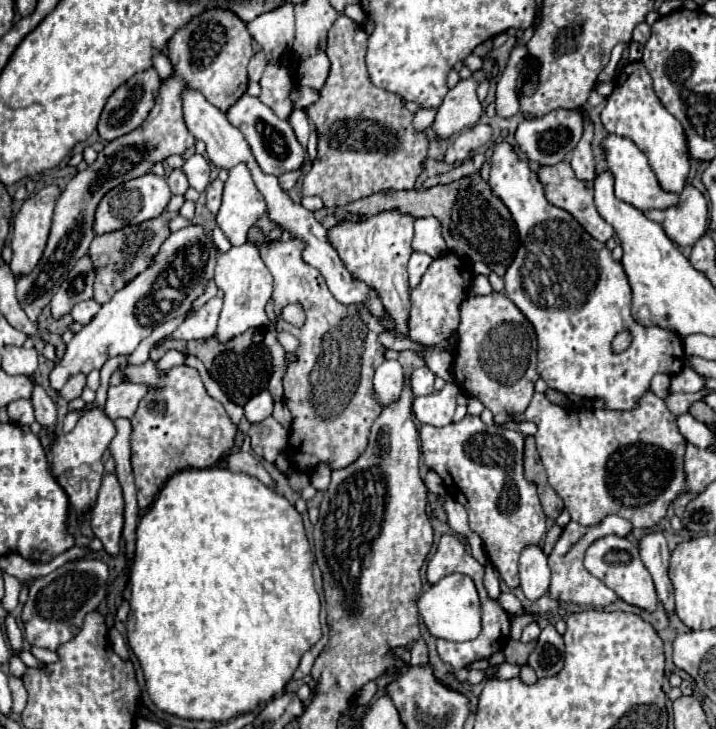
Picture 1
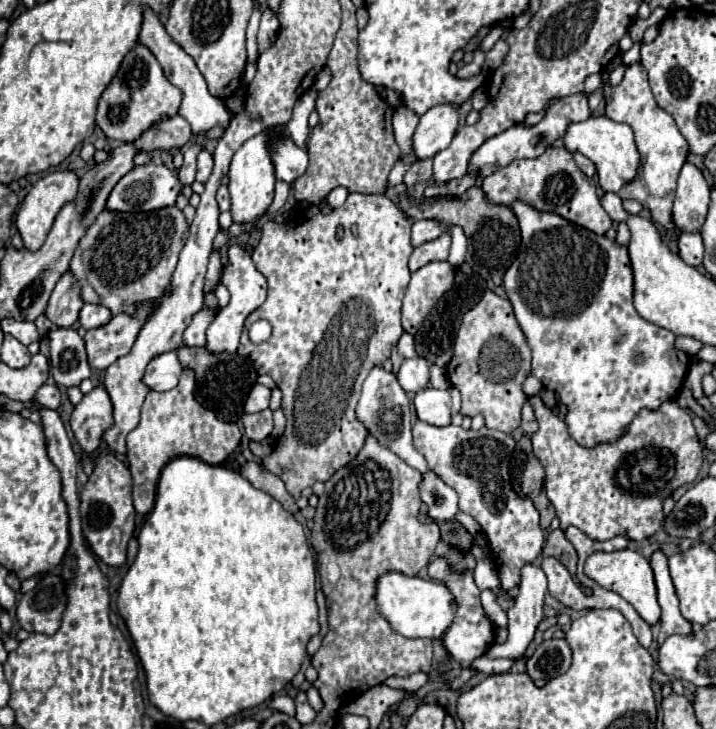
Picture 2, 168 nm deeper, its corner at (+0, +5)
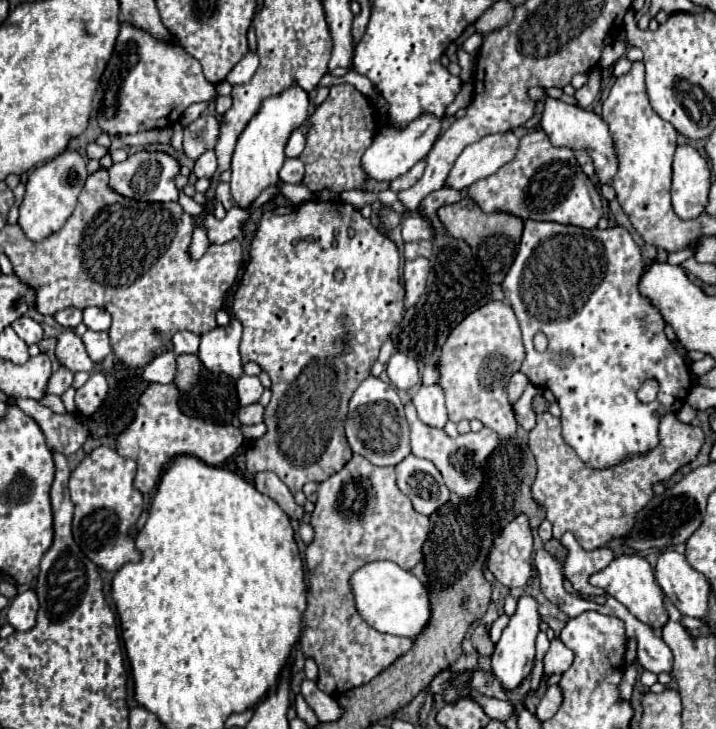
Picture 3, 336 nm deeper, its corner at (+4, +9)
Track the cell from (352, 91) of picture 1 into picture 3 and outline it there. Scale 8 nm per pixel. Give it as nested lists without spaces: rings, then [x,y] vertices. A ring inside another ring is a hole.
[[[335,84],[323,104],[317,106],[313,116],[309,118],[307,146],[299,160],[305,164],[305,180],[303,184],[311,192],[331,190],[345,192],[359,188],[367,176],[361,170],[361,156],[371,146],[375,136],[375,108],[373,104],[359,94],[349,84]]]

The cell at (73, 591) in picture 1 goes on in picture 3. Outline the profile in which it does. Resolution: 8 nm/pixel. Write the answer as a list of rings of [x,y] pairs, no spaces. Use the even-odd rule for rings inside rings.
[[[25,590],[15,596],[15,600],[9,606],[7,612],[7,622],[15,630],[31,630],[35,626],[35,616],[37,616],[37,596],[33,590]]]

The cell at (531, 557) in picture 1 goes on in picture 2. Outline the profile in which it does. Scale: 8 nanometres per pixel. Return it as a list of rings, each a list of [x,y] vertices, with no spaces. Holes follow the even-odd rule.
[[[527,562],[521,568],[521,584],[519,584],[519,596],[515,598],[513,608],[507,610],[507,618],[509,618],[509,638],[503,646],[491,646],[485,656],[489,658],[513,658],[519,660],[525,652],[525,648],[529,646],[529,642],[533,640],[533,634],[537,630],[537,624],[543,620],[543,596],[547,592],[547,576],[543,572],[541,566],[535,566],[531,562]]]

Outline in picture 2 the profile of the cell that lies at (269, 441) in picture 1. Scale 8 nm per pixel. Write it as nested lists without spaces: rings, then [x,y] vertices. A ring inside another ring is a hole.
[[[267,408],[257,414],[245,414],[243,426],[245,426],[245,434],[251,442],[263,442],[273,430],[273,412]]]

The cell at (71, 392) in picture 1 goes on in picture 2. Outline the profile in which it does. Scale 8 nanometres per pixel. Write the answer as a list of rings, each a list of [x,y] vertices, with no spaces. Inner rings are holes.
[[[75,328],[49,330],[47,338],[51,344],[51,374],[57,386],[79,386],[81,380],[91,376],[83,338],[77,334]]]

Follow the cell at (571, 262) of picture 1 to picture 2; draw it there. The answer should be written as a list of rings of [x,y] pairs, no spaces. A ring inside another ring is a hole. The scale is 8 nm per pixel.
[[[515,200],[515,204],[511,204],[511,210],[515,212],[519,226],[521,226],[521,248],[519,248],[519,256],[517,260],[509,266],[509,270],[503,276],[503,288],[507,292],[509,302],[513,304],[515,316],[519,326],[523,328],[523,334],[527,338],[527,344],[533,352],[533,370],[531,374],[537,376],[543,386],[555,394],[559,394],[561,402],[567,404],[569,412],[567,412],[567,426],[569,426],[569,434],[583,446],[595,446],[599,442],[613,442],[617,440],[625,426],[633,420],[633,416],[641,410],[641,408],[649,408],[649,410],[657,410],[661,406],[661,402],[677,398],[681,384],[687,376],[689,370],[689,358],[679,358],[679,350],[675,348],[675,334],[671,330],[665,330],[661,326],[655,326],[647,320],[643,320],[637,310],[633,308],[633,274],[631,274],[631,262],[629,262],[629,254],[627,254],[627,246],[619,246],[615,240],[609,240],[607,236],[599,236],[593,234],[585,228],[579,228],[577,224],[571,224],[569,220],[563,220],[563,216],[553,214],[553,212],[539,212],[537,208],[531,208],[529,204],[523,204],[523,200]]]

